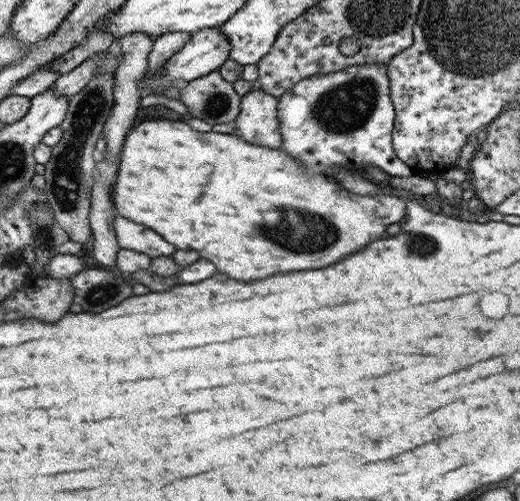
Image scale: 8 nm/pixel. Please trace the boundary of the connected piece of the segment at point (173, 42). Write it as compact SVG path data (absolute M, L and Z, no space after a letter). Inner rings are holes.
M168 32L154 40L153 48L148 56L148 70L146 74L151 78L154 74L159 74L161 65L170 59L171 55L178 53L191 38L188 32Z

